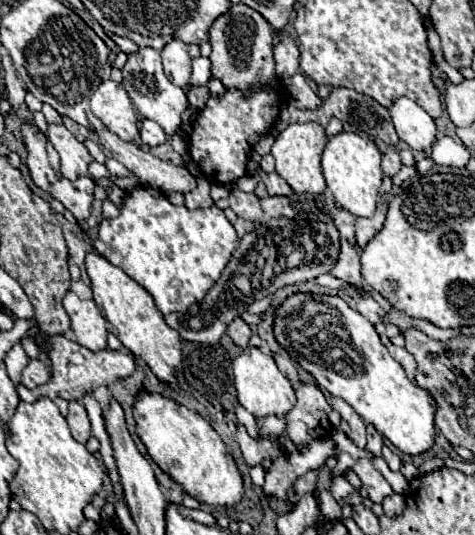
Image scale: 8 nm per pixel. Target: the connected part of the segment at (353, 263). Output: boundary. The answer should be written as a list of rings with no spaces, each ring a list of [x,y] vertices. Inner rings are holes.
[[[343,238],[343,240],[341,240],[341,254],[339,254],[339,260],[337,260],[335,268],[331,270],[331,274],[337,276],[337,278],[343,278],[343,280],[347,280],[347,282],[353,282],[353,284],[361,282],[359,256],[361,256],[361,254],[359,254],[359,248],[353,246],[351,242],[347,242],[347,240]]]

